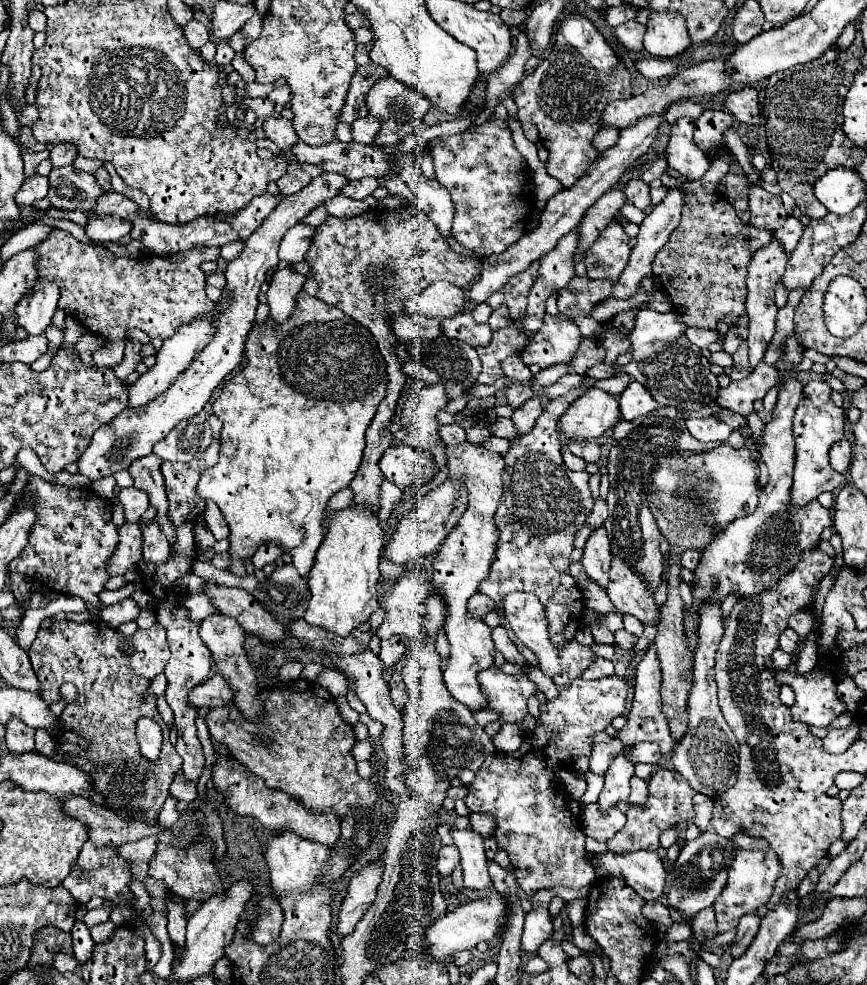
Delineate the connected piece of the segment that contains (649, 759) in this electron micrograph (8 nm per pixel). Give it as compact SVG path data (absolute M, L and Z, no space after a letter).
M639 742L635 748L633 748L633 754L631 754L631 762L645 762L645 764L657 764L661 758L661 752L659 752L659 746L657 744L651 744L651 742Z

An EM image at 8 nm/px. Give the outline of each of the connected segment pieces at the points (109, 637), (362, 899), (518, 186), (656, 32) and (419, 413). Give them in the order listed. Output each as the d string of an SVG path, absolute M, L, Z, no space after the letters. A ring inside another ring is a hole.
M59 620L53 622L49 630L39 630L33 646L29 648L29 660L41 682L41 696L47 704L53 704L57 696L61 696L59 688L63 682L71 682L77 688L77 700L71 702L71 706L65 706L59 716L61 734L55 740L61 744L61 750L85 756L105 766L89 776L93 778L95 790L107 798L105 806L109 810L123 818L133 810L143 812L143 820L153 824L169 796L173 774L181 768L181 756L169 742L169 726L163 724L157 712L157 696L147 694L151 680L163 672L169 660L165 628L161 624L153 624L147 630L137 630L131 638L123 638L101 620L85 624ZM121 642L131 642L135 646L135 654L123 656L119 652ZM143 716L153 718L163 730L163 746L157 764L149 764L139 754L135 726ZM79 738L89 740L89 750L79 750Z
M379 860L379 862L371 864L369 868L357 872L351 878L347 896L341 904L339 918L337 918L339 938L349 936L349 932L355 930L355 924L363 918L365 910L369 910L369 906L373 904L373 898L377 894L377 886L381 882L381 872L383 872L383 864Z
M489 118L489 122L483 122L481 126L475 126L473 130L465 130L455 136L441 136L427 142L429 154L433 158L435 166L435 180L445 186L453 198L455 204L455 220L453 220L453 238L473 250L475 254L489 258L493 254L503 254L511 244L515 244L525 234L525 214L527 204L525 198L529 198L529 168L525 158L515 150L511 140L511 130L505 120Z
M651 12L643 46L655 58L675 58L683 54L691 46L685 18L677 12Z
M425 386L418 394L410 389L404 405L404 414L409 420L405 442L429 450L439 468L447 464L447 458L445 458L445 444L437 434L439 424L435 414L443 410L445 404L447 398L443 386Z

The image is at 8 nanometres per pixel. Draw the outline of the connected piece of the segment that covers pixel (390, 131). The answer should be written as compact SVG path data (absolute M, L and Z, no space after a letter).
M385 76L385 78L377 80L377 84L373 84L373 88L369 90L369 94L365 98L365 106L367 106L369 114L379 118L379 122L381 122L381 130L375 138L375 144L377 146L395 146L407 134L411 134L415 130L415 126L419 126L423 122L425 114L431 108L431 102L419 90L413 90L413 86L405 86L405 84L397 82L393 76Z

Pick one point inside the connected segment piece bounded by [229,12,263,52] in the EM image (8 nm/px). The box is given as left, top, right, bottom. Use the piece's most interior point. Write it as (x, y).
(252, 29)

